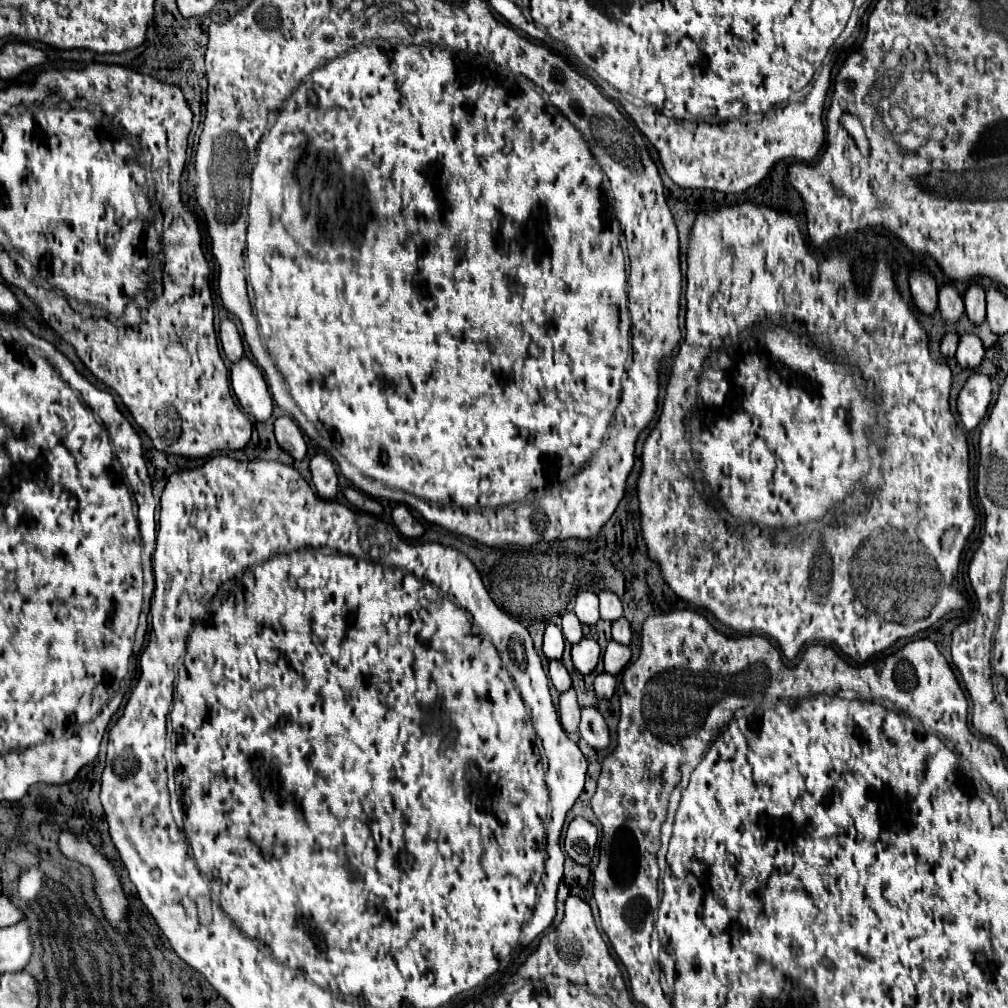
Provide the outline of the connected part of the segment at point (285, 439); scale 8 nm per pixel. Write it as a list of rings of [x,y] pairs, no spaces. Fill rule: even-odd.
[[[278,417],[274,421],[274,433],[276,433],[276,441],[278,445],[288,451],[294,459],[304,459],[306,455],[306,443],[304,443],[304,437],[302,437],[302,431],[300,427],[296,425],[294,419],[290,417]]]

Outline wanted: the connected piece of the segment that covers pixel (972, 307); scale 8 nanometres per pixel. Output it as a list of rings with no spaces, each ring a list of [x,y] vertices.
[[[972,285],[964,293],[964,305],[966,305],[966,315],[972,323],[980,325],[986,319],[986,299],[984,299],[984,289],[980,285]]]

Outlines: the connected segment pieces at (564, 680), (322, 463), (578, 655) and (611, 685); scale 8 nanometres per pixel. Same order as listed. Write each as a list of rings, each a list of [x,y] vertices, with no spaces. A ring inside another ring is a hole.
[[[550,661],[548,665],[548,673],[550,673],[550,679],[556,687],[556,691],[566,691],[568,687],[572,687],[572,681],[570,681],[570,675],[566,671],[566,667],[562,665],[562,661]]]
[[[316,453],[310,459],[310,473],[312,483],[322,499],[332,499],[338,493],[338,475],[330,457],[326,457],[324,453]]]
[[[582,637],[580,643],[572,645],[572,663],[582,675],[588,675],[594,671],[598,657],[600,657],[600,645],[594,639]]]
[[[600,673],[594,679],[594,691],[596,691],[598,699],[610,699],[616,691],[616,677],[608,675],[608,673]]]

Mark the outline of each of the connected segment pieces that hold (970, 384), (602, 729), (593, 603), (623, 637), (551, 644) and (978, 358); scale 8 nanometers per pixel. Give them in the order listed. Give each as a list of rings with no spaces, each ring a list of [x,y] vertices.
[[[984,373],[970,375],[958,395],[958,413],[968,431],[972,431],[984,419],[990,401],[992,401],[990,377]]]
[[[582,707],[580,735],[594,749],[606,749],[610,745],[608,725],[596,707]]]
[[[582,591],[576,597],[576,609],[574,609],[576,617],[580,619],[580,623],[584,625],[596,625],[600,615],[598,615],[598,597],[592,591]]]
[[[624,617],[612,623],[612,639],[618,641],[618,643],[624,643],[624,645],[630,643],[632,631],[630,631],[630,625],[628,625],[628,621]]]
[[[546,625],[544,629],[544,655],[548,659],[560,659],[564,651],[564,635],[560,627]]]
[[[962,335],[958,351],[956,351],[956,359],[958,359],[960,367],[976,369],[982,363],[982,357],[984,357],[984,345],[982,345],[980,337]]]

